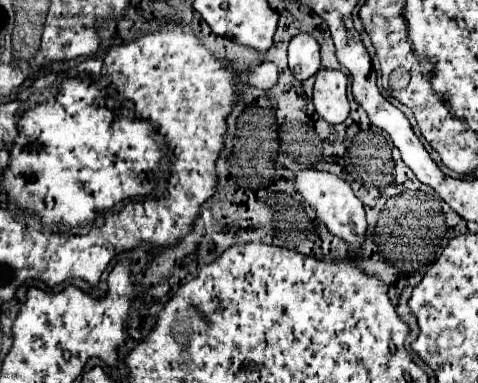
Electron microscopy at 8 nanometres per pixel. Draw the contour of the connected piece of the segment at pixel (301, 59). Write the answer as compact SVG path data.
M298 34L288 46L288 64L298 80L306 80L320 70L320 46L310 34Z

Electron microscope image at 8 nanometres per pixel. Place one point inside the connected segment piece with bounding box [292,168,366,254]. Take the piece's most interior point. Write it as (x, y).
(336, 205)

